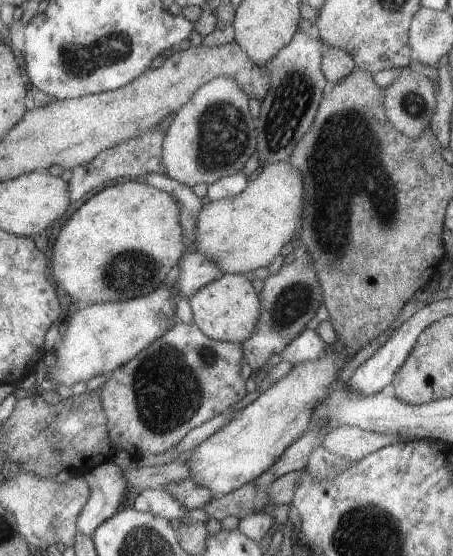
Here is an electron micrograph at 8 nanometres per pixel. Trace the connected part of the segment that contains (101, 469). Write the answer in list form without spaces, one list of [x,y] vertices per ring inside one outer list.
[[[103,462],[87,470],[83,477],[90,487],[84,508],[76,518],[77,532],[93,536],[95,528],[120,510],[128,484],[124,472],[112,462]]]

